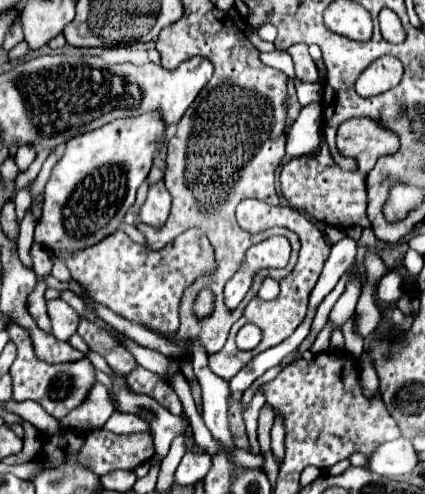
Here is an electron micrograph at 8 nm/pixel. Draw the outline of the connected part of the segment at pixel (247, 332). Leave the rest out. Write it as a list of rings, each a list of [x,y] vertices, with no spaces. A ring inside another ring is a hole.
[[[245,325],[237,333],[237,347],[239,349],[251,351],[259,345],[259,341],[261,341],[261,329],[255,327],[255,325]]]

